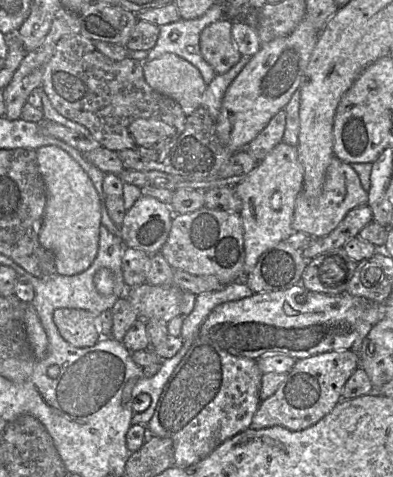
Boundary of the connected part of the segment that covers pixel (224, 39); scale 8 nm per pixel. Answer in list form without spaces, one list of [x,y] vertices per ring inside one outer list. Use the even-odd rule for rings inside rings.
[[[223,17],[200,34],[200,49],[205,61],[217,75],[229,71],[241,59],[232,37],[233,20]]]

